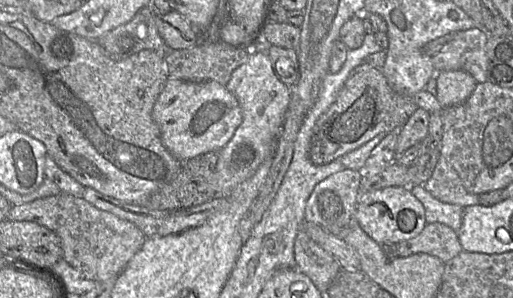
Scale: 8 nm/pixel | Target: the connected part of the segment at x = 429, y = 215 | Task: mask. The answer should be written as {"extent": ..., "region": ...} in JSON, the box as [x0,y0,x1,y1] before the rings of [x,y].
{"extent":[408,185,463,232],"region":[[[423,185],[408,187],[424,207],[426,224],[439,222],[449,226],[455,232],[459,230],[462,223],[463,207],[436,199]]]}

